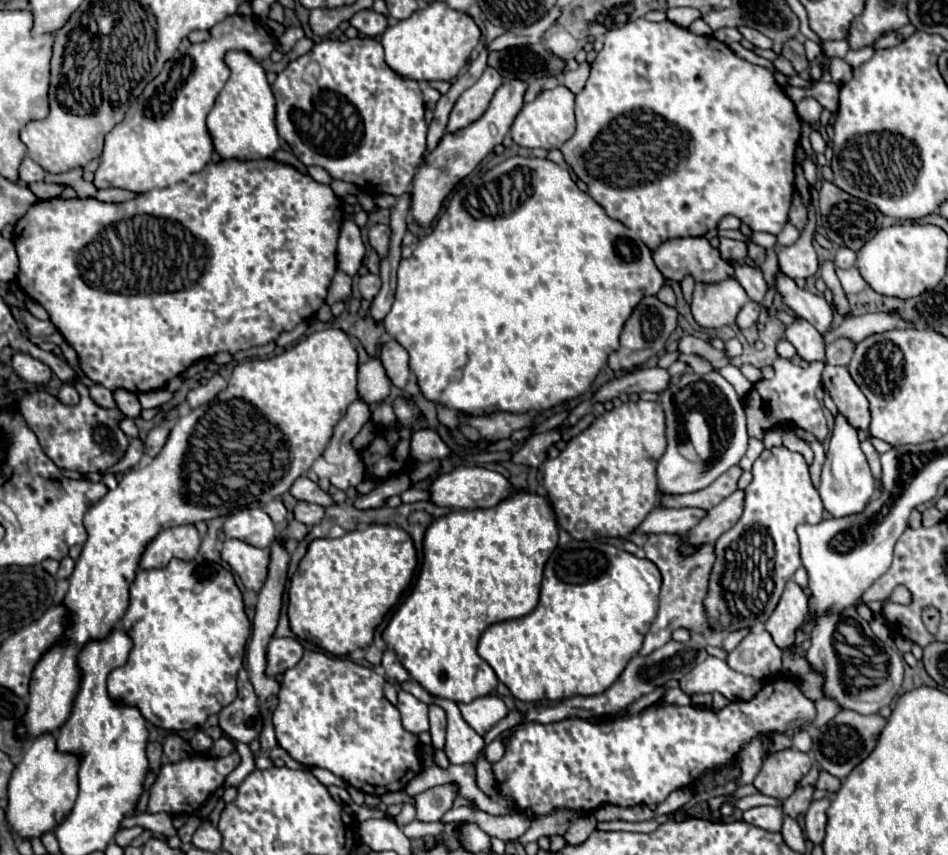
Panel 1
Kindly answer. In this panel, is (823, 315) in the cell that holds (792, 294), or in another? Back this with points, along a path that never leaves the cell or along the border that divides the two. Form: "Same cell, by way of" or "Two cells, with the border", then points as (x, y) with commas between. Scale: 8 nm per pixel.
Same cell, by way of (808, 298)

